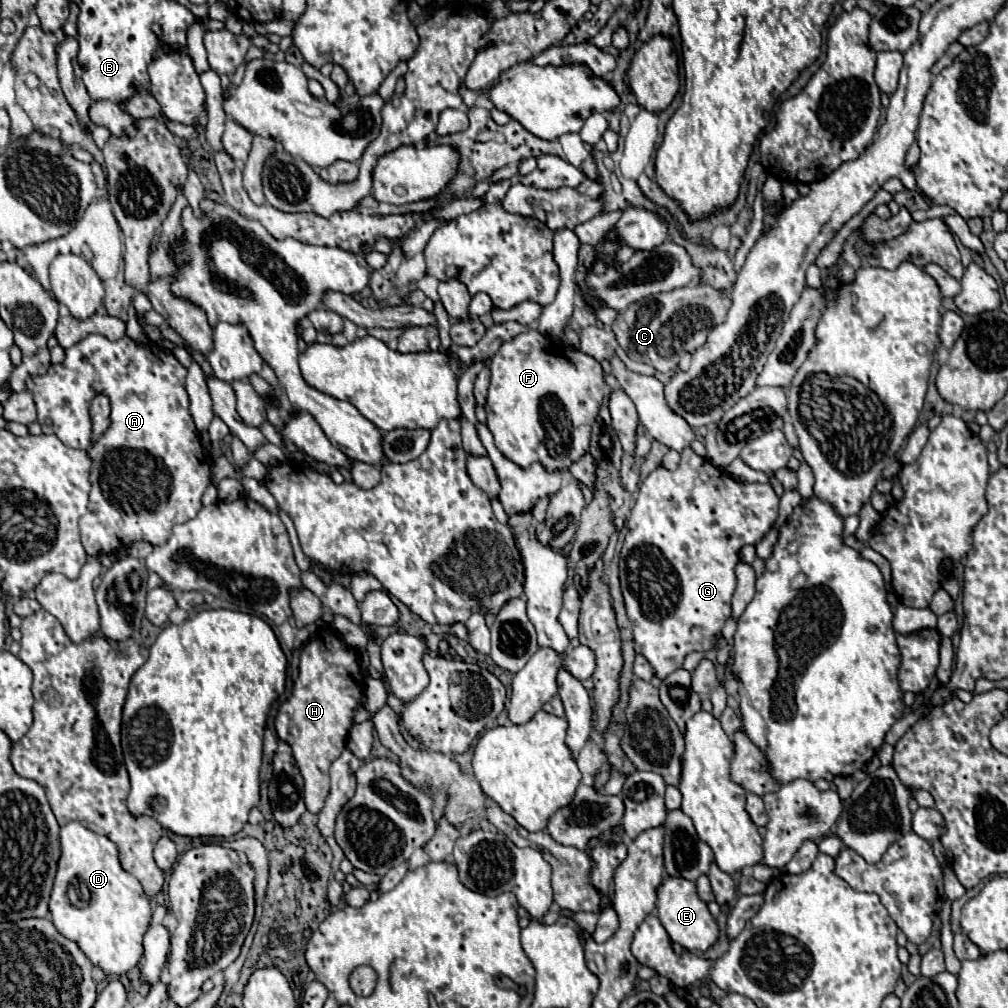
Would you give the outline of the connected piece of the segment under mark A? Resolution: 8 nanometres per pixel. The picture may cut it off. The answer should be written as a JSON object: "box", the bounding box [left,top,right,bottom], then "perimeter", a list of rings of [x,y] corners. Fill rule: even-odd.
{"box":[25,335,211,557],"perimeter":[[[87,335],[83,341],[75,343],[73,347],[69,347],[67,351],[67,357],[63,363],[59,365],[51,365],[47,369],[47,373],[43,375],[33,375],[25,381],[27,389],[31,391],[33,395],[33,401],[35,401],[35,407],[37,407],[37,423],[41,425],[43,433],[55,433],[65,445],[69,447],[79,447],[79,449],[87,449],[91,459],[93,459],[93,467],[91,467],[91,493],[89,493],[89,507],[87,507],[87,513],[79,519],[79,529],[81,529],[81,541],[83,541],[83,547],[87,551],[87,555],[91,557],[97,557],[101,553],[123,553],[131,543],[135,541],[149,541],[151,545],[163,545],[169,535],[171,535],[171,529],[177,525],[177,523],[185,523],[189,519],[193,519],[197,515],[197,511],[203,507],[201,503],[201,497],[205,493],[205,489],[211,485],[211,467],[209,467],[209,461],[205,457],[205,451],[203,451],[203,445],[197,437],[197,429],[195,429],[195,423],[191,419],[191,413],[189,413],[189,397],[187,397],[187,391],[185,391],[185,377],[187,377],[187,369],[173,357],[173,353],[169,353],[167,349],[161,349],[157,345],[143,345],[143,343],[137,343],[129,337],[123,337],[119,341],[109,341],[105,335]],[[97,393],[107,393],[113,401],[113,409],[111,409],[111,427],[109,431],[103,435],[103,439],[99,439],[97,443],[91,443],[91,417],[89,417],[89,401],[97,395]]]}

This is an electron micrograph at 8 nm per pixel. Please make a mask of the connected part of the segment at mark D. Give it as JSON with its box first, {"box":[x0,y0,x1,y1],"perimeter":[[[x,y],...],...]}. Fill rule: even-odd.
{"box":[49,821,151,975],"perimeter":[[[77,821],[61,827],[61,857],[49,911],[61,935],[75,941],[89,961],[107,975],[121,975],[143,955],[143,935],[151,923],[151,905],[137,877],[121,867],[119,847]]]}

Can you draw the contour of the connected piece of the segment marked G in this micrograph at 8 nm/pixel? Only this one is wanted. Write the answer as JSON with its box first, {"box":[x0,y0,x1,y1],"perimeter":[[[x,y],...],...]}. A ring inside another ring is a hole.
{"box":[619,447,779,679],"perimeter":[[[685,447],[685,451],[681,451],[681,461],[677,465],[675,471],[667,471],[663,467],[657,467],[639,487],[637,493],[637,503],[633,507],[633,513],[627,521],[629,533],[625,537],[621,555],[619,555],[619,577],[621,577],[621,591],[625,597],[625,607],[627,607],[627,617],[633,623],[633,639],[635,639],[635,651],[641,653],[655,669],[655,675],[659,679],[665,679],[667,675],[671,675],[675,669],[681,667],[683,659],[687,653],[691,651],[709,651],[715,647],[715,641],[725,625],[725,621],[731,615],[731,595],[735,591],[737,585],[737,575],[735,575],[735,567],[739,565],[739,551],[743,545],[757,545],[763,541],[763,537],[769,533],[771,525],[777,519],[777,507],[779,507],[779,497],[773,491],[771,485],[761,485],[761,483],[739,483],[735,481],[731,475],[715,469],[705,457],[699,457],[691,447]]]}

